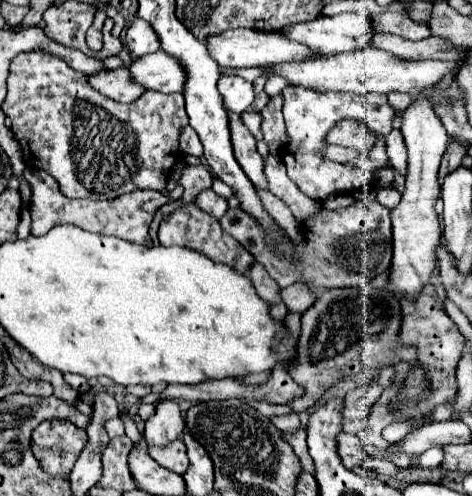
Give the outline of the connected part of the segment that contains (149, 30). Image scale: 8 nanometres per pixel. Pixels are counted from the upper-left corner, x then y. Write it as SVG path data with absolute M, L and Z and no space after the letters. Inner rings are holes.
M139 17L127 29L125 43L127 43L127 49L137 57L143 57L161 49L161 41L157 39L157 33L153 31L153 27Z

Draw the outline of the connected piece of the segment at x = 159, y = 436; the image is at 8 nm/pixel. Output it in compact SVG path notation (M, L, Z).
M161 399L155 405L155 413L145 421L145 441L151 445L165 447L181 437L185 429L185 421L181 417L179 405L173 399Z

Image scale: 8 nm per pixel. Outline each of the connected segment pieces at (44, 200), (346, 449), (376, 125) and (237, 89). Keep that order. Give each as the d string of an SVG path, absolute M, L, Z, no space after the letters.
M29 167L23 171L27 183L31 183L33 197L31 197L31 235L43 235L55 225L71 223L77 227L83 227L85 231L99 233L99 235L111 235L125 239L129 243L137 245L147 245L151 247L151 237L149 237L149 223L155 215L155 211L167 203L167 195L159 191L133 191L131 195L121 195L119 199L113 201L91 201L91 199L67 199L61 191L59 185L51 175L45 171L31 171Z
M341 433L335 437L337 441L337 453L343 461L343 465L347 469L355 469L359 467L359 463L365 459L365 457L375 457L375 459L381 459L381 455L385 453L385 449L375 449L371 445L365 445L361 443L355 435L347 435L347 433Z
M285 87L283 89L283 117L287 125L287 133L291 141L287 149L293 153L285 153L283 162L287 167L287 175L293 179L293 183L311 199L323 201L333 193L353 193L361 187L369 186L373 182L374 173L363 171L351 165L325 161L319 155L319 149L325 145L323 135L339 119L357 119L365 123L369 129L375 129L375 133L389 135L391 133L391 121L395 117L395 109L387 103L387 95L355 95L355 93L341 93L341 91L313 91L305 87Z
M223 75L217 81L217 89L229 111L243 113L253 103L253 85L237 75Z

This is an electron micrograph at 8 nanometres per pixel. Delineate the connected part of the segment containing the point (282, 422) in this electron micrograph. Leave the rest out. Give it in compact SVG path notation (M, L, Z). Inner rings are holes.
M296 413L276 416L271 419L272 423L283 432L295 432L300 426L300 420Z

